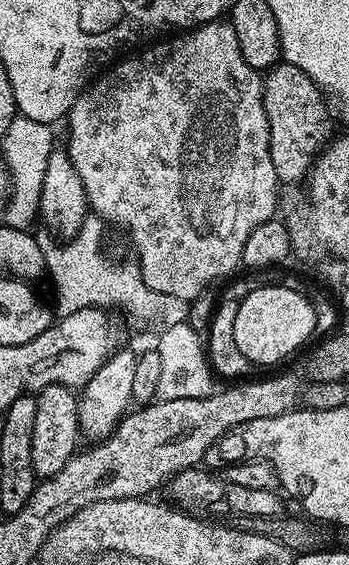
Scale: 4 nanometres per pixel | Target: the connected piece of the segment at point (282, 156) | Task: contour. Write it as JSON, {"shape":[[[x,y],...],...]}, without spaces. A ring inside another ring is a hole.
{"shape":[[[286,62],[276,64],[263,76],[263,101],[269,118],[269,154],[273,158],[273,170],[277,170],[277,178],[286,185],[298,180],[300,183],[310,172],[316,156],[332,139],[332,109],[313,78]]]}

